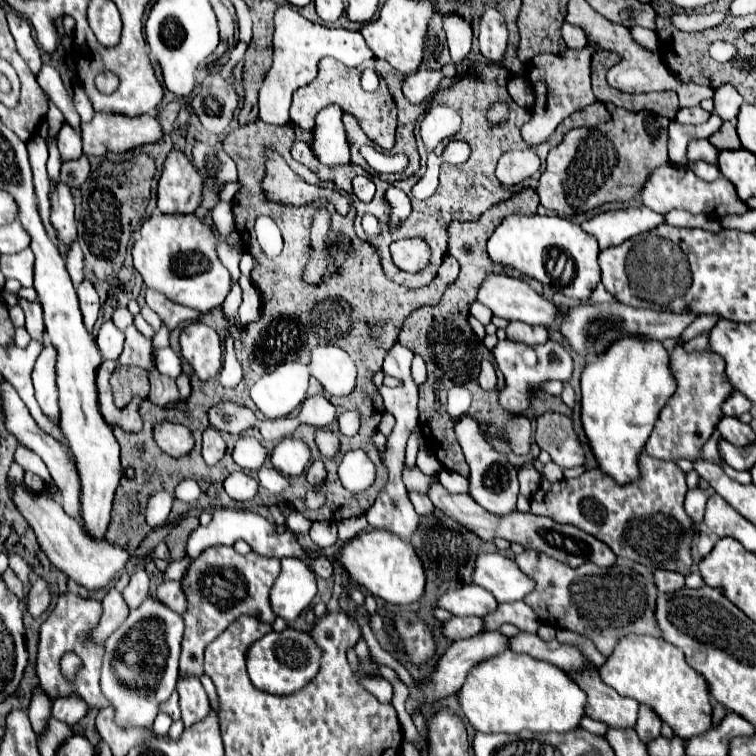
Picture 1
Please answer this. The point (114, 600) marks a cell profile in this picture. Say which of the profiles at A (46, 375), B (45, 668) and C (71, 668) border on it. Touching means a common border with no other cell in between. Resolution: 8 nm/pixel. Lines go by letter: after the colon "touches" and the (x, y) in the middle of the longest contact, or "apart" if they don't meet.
A: apart
B: touches (97, 625)
C: apart

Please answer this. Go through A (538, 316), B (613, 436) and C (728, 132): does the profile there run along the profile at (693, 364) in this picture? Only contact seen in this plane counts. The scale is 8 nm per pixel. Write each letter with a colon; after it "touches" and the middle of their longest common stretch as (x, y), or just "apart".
A: apart
B: touches (667, 399)
C: apart

